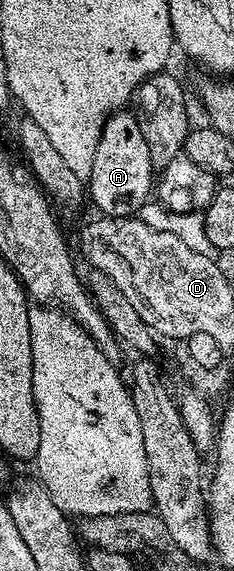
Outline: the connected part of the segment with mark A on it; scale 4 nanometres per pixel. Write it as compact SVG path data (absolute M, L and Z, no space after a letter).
M120 110L115 115L109 117L101 134L101 142L97 142L97 154L93 154L93 170L89 177L89 200L92 200L100 208L101 211L99 212L104 217L134 217L136 214L141 213L139 211L146 206L147 199L150 198L151 200L153 196L153 169L151 167L151 159L149 158L149 146L145 146L145 134L141 134L138 115L132 114L130 111L128 112L127 110Z

